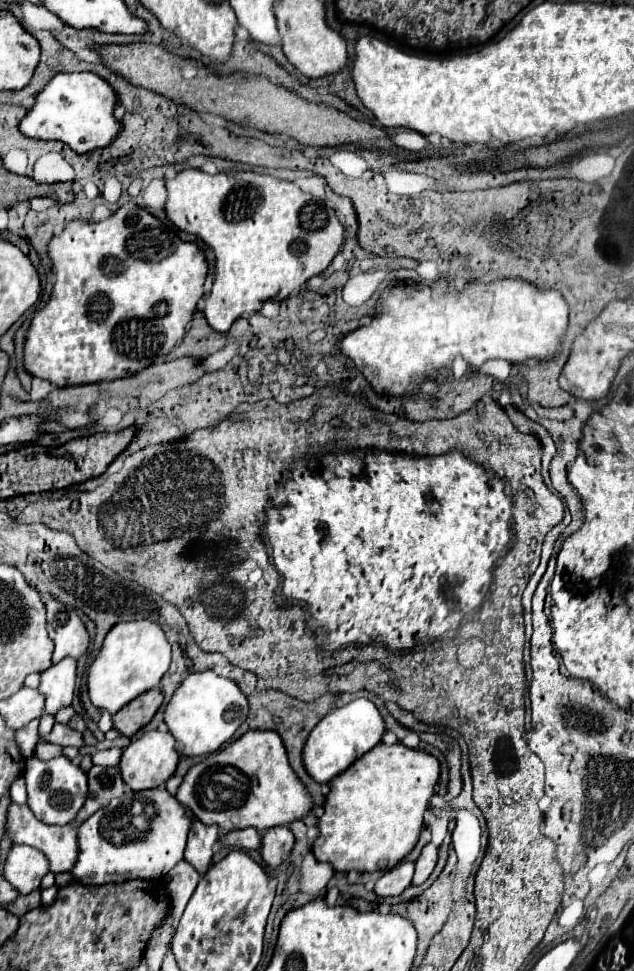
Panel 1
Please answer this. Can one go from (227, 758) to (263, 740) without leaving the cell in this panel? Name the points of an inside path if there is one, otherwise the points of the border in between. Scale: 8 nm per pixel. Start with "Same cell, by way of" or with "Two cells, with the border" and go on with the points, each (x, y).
Same cell, by way of (239, 749)

